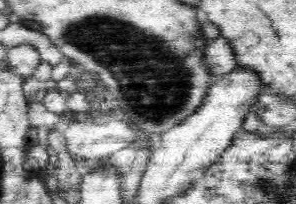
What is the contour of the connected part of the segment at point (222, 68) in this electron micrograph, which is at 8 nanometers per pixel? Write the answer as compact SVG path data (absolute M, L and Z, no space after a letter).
M219 36L209 40L204 46L202 64L215 80L231 74L233 68L236 68L236 58L230 44L222 36Z

